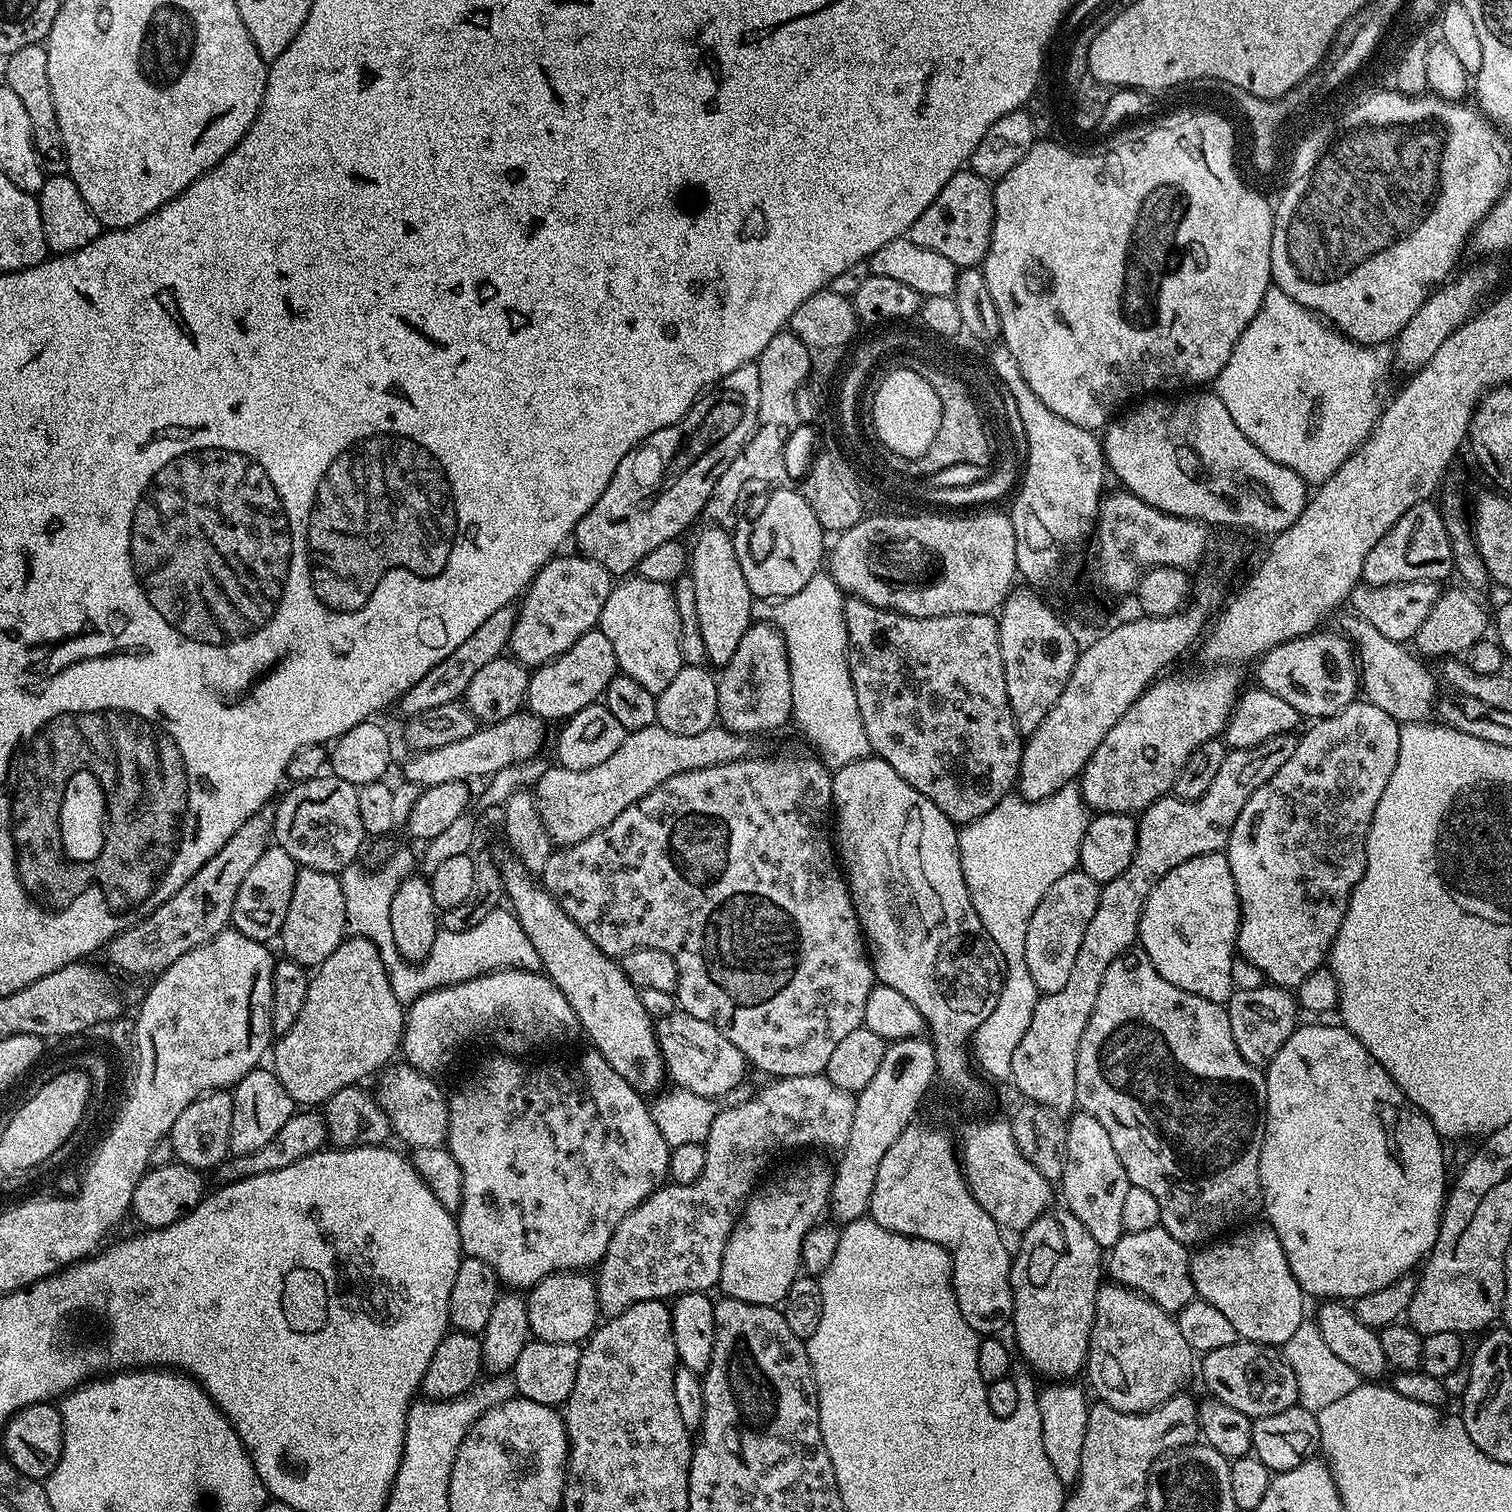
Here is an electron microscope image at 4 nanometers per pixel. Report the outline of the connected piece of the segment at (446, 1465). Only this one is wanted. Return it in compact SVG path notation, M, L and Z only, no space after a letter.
M496 1374L488 1379L492 1380L481 1379L471 1392L460 1396L457 1400L416 1402L411 1405L408 1413L408 1430L404 1434L402 1461L402 1468L406 1473L403 1480L405 1479L404 1484L408 1487L404 1496L408 1499L410 1507L416 1508L419 1504L428 1503L440 1510L447 1509L448 1476L452 1472L452 1457L460 1449L464 1435L483 1412L513 1399L514 1396L514 1385L507 1375Z

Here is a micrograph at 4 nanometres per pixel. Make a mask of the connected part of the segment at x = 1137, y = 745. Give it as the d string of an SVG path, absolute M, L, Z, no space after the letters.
M1216 664L1208 672L1194 673L1188 680L1167 676L1149 684L1130 710L1122 714L1114 730L1102 738L1102 746L1094 750L1090 762L1086 762L1078 787L1089 809L1097 813L1143 812L1155 800L1172 792L1186 758L1202 742L1217 739L1228 725L1242 688L1240 672L1234 665Z

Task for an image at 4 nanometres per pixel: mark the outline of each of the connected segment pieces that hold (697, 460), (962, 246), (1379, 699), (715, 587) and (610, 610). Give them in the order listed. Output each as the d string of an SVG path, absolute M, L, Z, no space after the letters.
M755 362L742 365L738 370L721 376L709 394L701 395L692 409L677 424L666 426L657 432L651 432L638 447L632 448L622 462L618 462L618 470L614 470L614 478L610 478L610 486L602 490L602 498L590 506L588 513L581 518L574 533L575 551L588 560L598 562L613 577L624 578L635 573L642 558L657 549L664 542L683 537L683 532L697 519L701 519L708 499L712 497L714 486L722 474L726 474L726 466L738 458L744 449L744 443L751 438L758 424L758 366Z
M961 170L946 182L946 186L942 186L938 198L918 214L918 222L908 228L906 235L918 242L918 246L926 246L926 250L934 250L950 258L957 269L974 268L984 263L995 213L993 185L970 170Z
M1348 614L1338 628L1352 642L1358 661L1358 680L1363 695L1364 692L1368 695L1365 696L1367 703L1378 706L1378 710L1386 710L1386 714L1401 722L1424 722L1433 715L1438 691L1419 655L1408 653L1401 641L1382 638L1382 634L1361 616Z
M712 526L704 532L696 540L696 545L691 545L690 548L690 575L694 582L694 599L698 601L698 622L700 623L700 629L702 630L702 638L706 642L706 650L708 651L707 663L709 665L717 664L717 669L722 670L730 662L730 658L734 658L734 650L738 650L738 642L742 642L742 634L746 634L746 630L754 623L754 616L752 616L752 603L754 603L754 597L750 586L746 586L746 578L742 578L742 566L738 562L738 554L734 550L734 536L731 531L727 532L727 527L724 526Z
M640 575L624 578L613 587L612 593L606 598L606 606L602 606L602 614L598 630L610 638L616 655L616 667L623 675L634 678L634 682L642 682L646 690L659 693L674 682L674 674L684 664L680 653L680 618L676 605L675 591L662 582L648 581Z

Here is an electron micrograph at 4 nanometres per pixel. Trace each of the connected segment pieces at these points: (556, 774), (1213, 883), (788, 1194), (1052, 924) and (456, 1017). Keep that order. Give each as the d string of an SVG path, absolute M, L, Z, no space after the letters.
M658 723L651 724L637 732L627 733L622 746L618 746L618 750L614 750L614 754L610 754L610 758L606 758L602 766L594 766L590 770L566 770L553 766L549 772L542 773L540 781L534 787L538 814L552 836L553 845L577 844L590 838L590 834L598 834L598 830L610 826L610 822L614 822L614 818L618 818L618 814L622 814L626 806L638 802L638 798L650 794L650 790L662 786L662 782L674 778L674 774L744 759L750 752L748 740L747 735L732 732L723 726L707 728L702 730L702 734L674 734Z
M1223 851L1211 852L1190 858L1182 862L1182 866L1174 866L1170 874L1156 881L1140 915L1138 944L1150 962L1154 962L1154 970L1158 970L1158 974L1162 974L1170 986L1178 986L1178 990L1186 990L1215 1004L1224 1004L1234 991L1232 956L1237 955L1236 932L1239 928L1240 899L1230 874L1230 862Z
M812 1160L777 1184L761 1183L744 1201L722 1254L718 1288L727 1299L758 1306L783 1305L786 1294L790 1294L790 1286L802 1272L800 1255L804 1252L804 1239L816 1219L829 1211L832 1173L829 1165L827 1168Z
M1077 870L1062 874L1062 878L1046 890L1042 902L1038 902L1026 930L1026 966L1030 969L1030 978L1034 978L1037 993L1057 992L1066 986L1082 938L1086 938L1086 926L1090 926L1090 918L1094 918L1094 910L1100 905L1100 890L1101 885L1090 878L1090 874Z
M502 968L466 983L436 988L433 992L416 996L406 1008L402 1056L418 1071L437 1074L455 1058L456 1051L467 1040L472 1040L483 1032L493 1032L497 1042L504 1047L501 1049L520 1054L523 1048L532 1048L540 1043L552 1044L555 1040L570 1035L572 1031L577 1031L577 1028L578 1021L570 1002L566 1002L566 994L558 990L558 986L547 974L526 972L521 968Z

